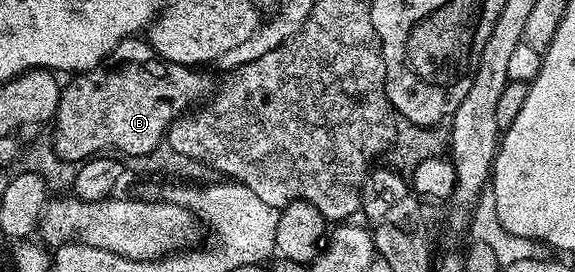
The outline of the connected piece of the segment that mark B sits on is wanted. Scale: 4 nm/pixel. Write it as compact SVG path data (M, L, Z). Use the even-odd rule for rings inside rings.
M152 59L133 60L118 68L102 66L74 75L70 79L73 81L62 87L57 115L51 121L53 151L64 160L76 162L110 150L125 158L149 154L166 139L174 120L210 99L215 83L205 73L208 71Z

